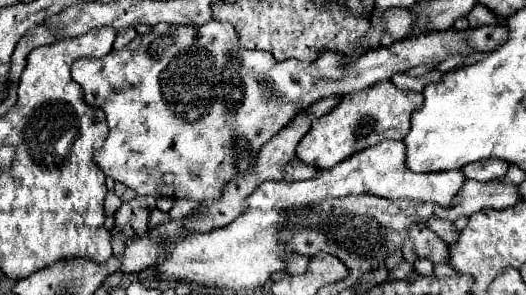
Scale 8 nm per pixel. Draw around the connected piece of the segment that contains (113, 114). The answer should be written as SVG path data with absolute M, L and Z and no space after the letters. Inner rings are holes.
M208 21L206 25L200 27L168 27L164 23L152 27L150 33L146 35L138 35L128 47L120 49L120 51L110 51L106 57L100 59L78 59L72 63L72 79L76 83L80 83L80 87L84 89L84 97L90 105L100 107L106 113L106 121L108 121L108 139L102 145L102 149L96 151L94 159L98 163L98 167L112 177L114 181L124 183L126 187L134 189L138 195L152 195L152 197L174 197L174 199L190 199L190 201L210 201L210 199L218 199L220 197L220 187L224 187L230 179L234 179L236 175L244 175L244 171L248 171L248 167L254 163L256 153L260 151L260 147L272 139L278 131L282 131L288 125L288 119L292 117L292 111L300 111L300 107L306 107L308 103L316 103L322 97L332 97L332 95L346 95L352 91L360 91L364 87L376 85L380 81L390 79L392 73L396 71L408 71L416 65L422 63L440 63L444 61L448 55L462 55L462 53L470 53L470 51L494 51L504 39L508 37L508 31L504 25L488 25L488 27L478 27L478 29L468 29L462 33L456 31L432 31L432 35L420 35L416 39L404 39L404 43L394 43L390 49L382 47L380 51L368 51L368 55L362 55L350 63L342 63L342 57L326 51L322 53L316 61L308 63L308 61L294 61L288 59L284 63L276 63L272 59L272 55L268 55L266 51L238 51L236 47L236 31L230 23L220 23L220 21ZM232 63L232 81L224 79L224 71L228 69L228 65Z

